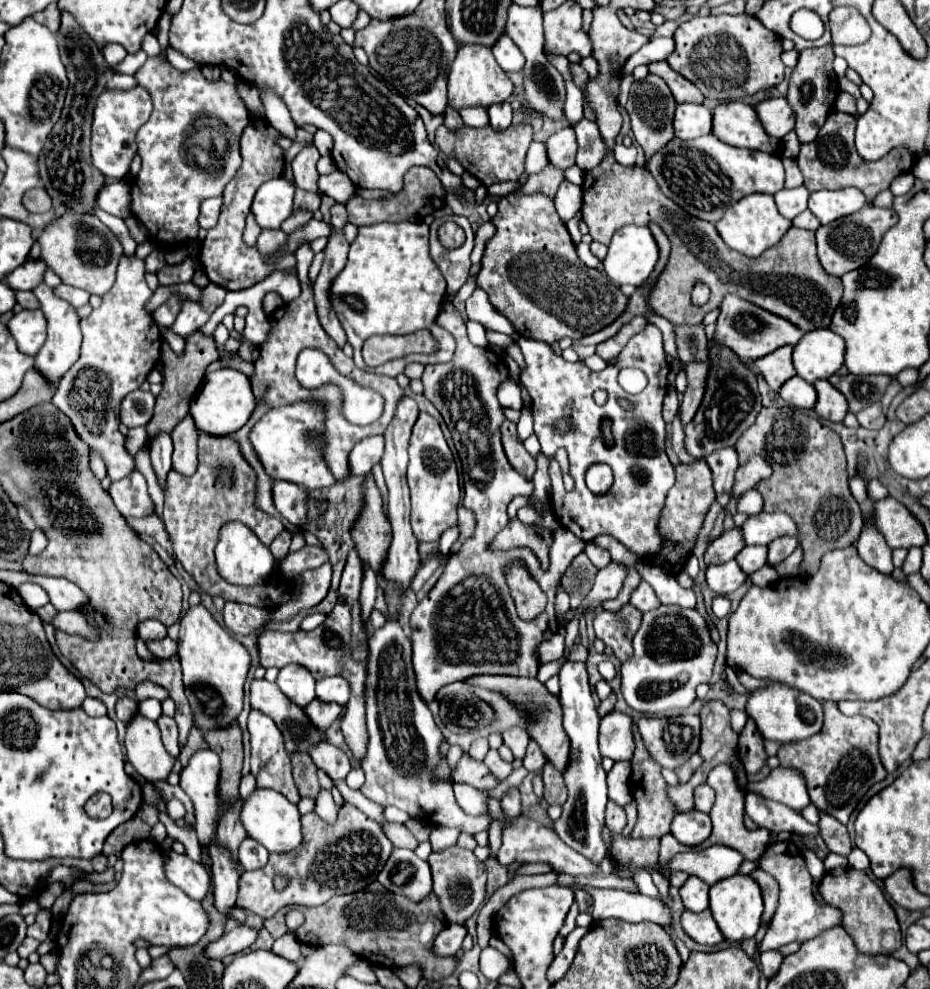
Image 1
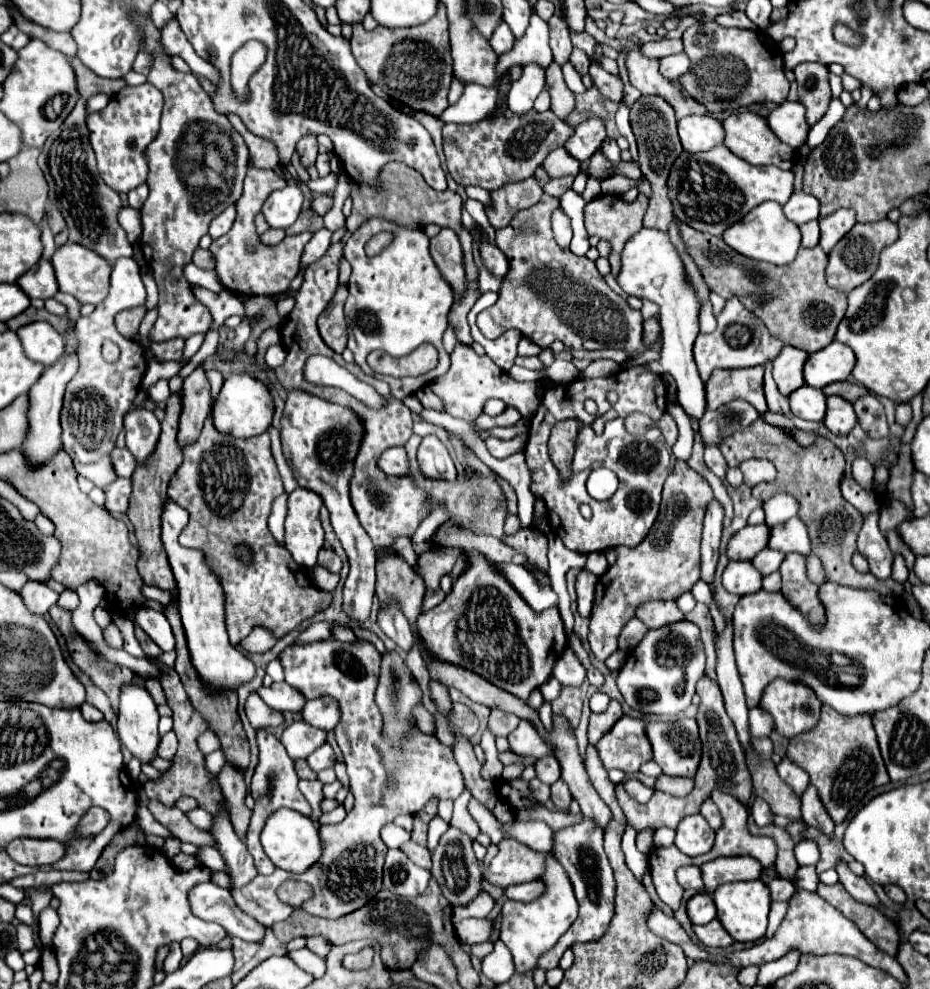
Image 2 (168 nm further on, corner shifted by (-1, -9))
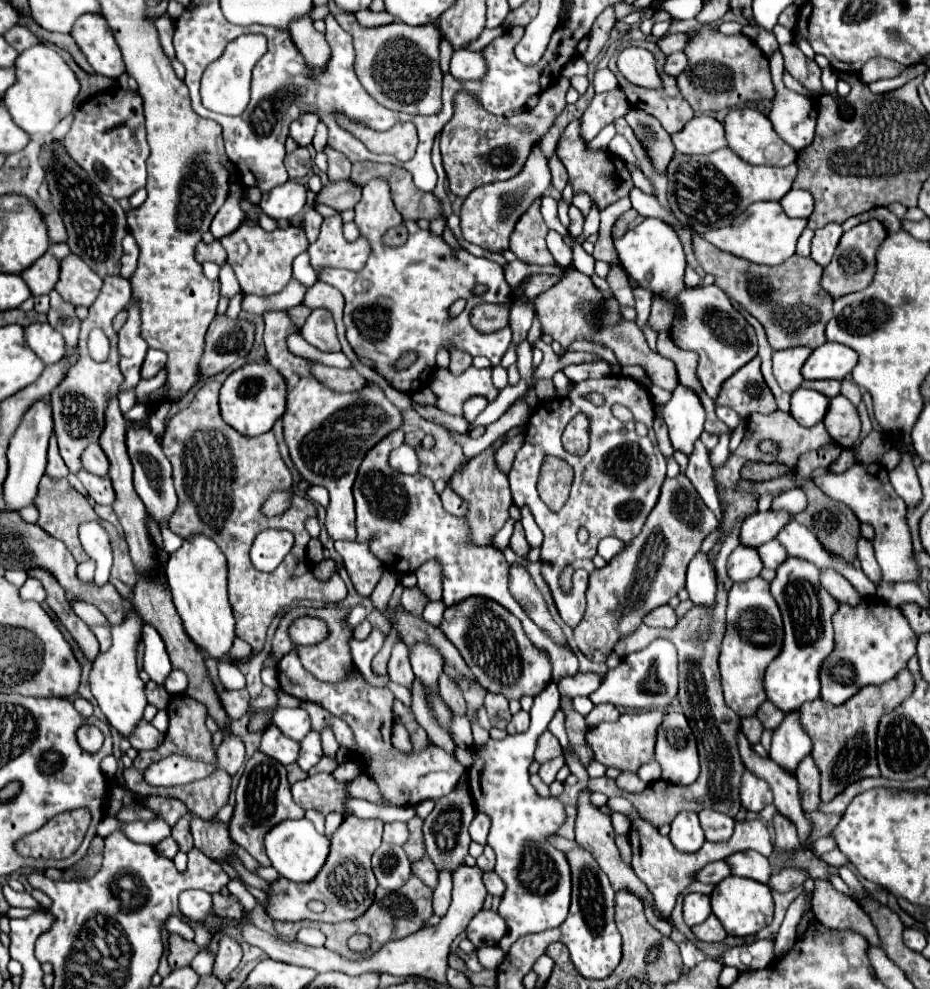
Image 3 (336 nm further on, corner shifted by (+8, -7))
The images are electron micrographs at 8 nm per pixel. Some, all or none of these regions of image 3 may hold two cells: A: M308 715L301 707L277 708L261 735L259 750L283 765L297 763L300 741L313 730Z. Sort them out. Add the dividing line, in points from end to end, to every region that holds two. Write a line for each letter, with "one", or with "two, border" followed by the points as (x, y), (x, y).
A: two, border (271, 720), (287, 736), (299, 741)

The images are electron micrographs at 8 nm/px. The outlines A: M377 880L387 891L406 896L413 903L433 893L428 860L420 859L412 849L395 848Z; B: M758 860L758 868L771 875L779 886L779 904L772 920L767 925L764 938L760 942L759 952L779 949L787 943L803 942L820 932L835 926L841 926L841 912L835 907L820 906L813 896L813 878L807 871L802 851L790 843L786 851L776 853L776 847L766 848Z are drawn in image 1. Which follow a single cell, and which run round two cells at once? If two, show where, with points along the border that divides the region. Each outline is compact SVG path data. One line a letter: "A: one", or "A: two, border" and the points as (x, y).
A: one
B: one

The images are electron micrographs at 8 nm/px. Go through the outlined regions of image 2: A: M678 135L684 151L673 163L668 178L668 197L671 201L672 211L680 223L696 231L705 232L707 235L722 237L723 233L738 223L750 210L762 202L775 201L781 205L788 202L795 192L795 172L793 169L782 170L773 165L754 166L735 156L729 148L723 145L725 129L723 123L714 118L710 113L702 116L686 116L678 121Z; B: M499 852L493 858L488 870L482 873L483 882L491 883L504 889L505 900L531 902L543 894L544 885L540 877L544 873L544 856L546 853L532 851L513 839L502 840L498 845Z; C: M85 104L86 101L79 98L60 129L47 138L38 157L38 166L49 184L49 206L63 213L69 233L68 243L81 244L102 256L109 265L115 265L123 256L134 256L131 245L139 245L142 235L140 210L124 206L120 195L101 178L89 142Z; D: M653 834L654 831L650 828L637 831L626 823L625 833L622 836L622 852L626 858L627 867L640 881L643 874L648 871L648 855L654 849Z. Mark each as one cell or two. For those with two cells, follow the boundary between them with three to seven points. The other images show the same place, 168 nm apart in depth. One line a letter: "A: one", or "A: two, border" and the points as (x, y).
A: two, border (722, 144), (715, 145), (706, 151), (684, 151)
B: two, border (539, 879), (514, 883), (504, 889)
C: two, border (124, 206), (117, 214), (117, 221), (124, 231), (126, 238), (132, 244)
D: two, border (638, 831), (635, 837), (635, 846), (647, 855)

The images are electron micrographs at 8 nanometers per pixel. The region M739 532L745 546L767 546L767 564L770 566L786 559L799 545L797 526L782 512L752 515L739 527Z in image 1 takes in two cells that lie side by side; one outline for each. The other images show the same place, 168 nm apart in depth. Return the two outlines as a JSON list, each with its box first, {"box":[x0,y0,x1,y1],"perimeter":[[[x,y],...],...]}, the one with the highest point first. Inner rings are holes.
[{"box":[739,512,798,546],"perimeter":[[[782,512],[752,515],[744,521],[739,532],[745,546],[767,546],[778,536],[790,535],[797,537],[798,529],[793,520]]]},{"box":[767,535,799,566],"perimeter":[[[784,535],[778,536],[767,545],[767,564],[773,566],[777,564],[795,551],[799,542],[797,537]]]}]

